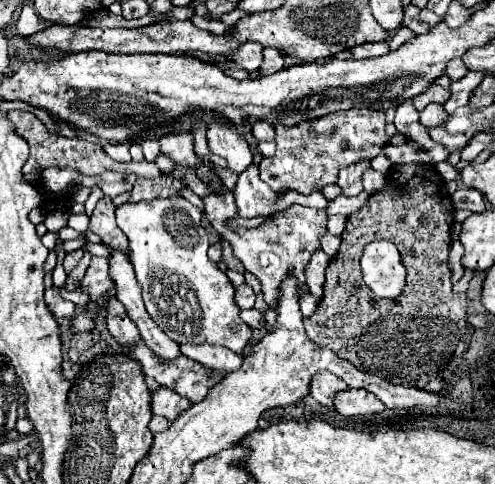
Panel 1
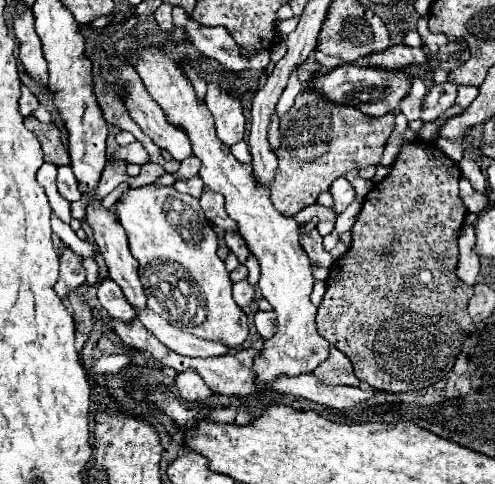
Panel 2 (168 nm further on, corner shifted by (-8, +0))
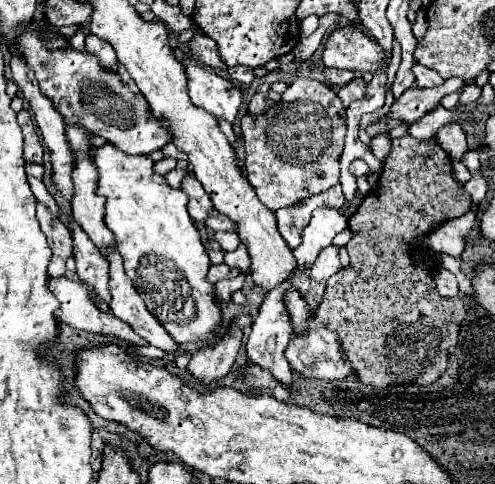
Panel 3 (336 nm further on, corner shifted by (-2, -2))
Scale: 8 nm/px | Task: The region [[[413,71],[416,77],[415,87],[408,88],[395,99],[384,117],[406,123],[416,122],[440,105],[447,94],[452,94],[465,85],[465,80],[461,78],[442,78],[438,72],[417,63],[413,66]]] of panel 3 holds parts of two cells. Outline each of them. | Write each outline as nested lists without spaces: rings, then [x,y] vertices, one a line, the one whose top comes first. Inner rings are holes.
[[[417,63],[413,66],[413,71],[416,77],[415,87],[420,89],[438,87],[445,81],[445,78],[439,76],[438,72]]]
[[[454,77],[445,79],[438,87],[428,89],[410,87],[394,100],[394,104],[390,106],[390,110],[384,114],[384,117],[406,123],[416,122],[430,110],[433,110],[435,106],[440,105],[440,101],[447,94],[452,94],[462,88],[464,83],[465,80]]]

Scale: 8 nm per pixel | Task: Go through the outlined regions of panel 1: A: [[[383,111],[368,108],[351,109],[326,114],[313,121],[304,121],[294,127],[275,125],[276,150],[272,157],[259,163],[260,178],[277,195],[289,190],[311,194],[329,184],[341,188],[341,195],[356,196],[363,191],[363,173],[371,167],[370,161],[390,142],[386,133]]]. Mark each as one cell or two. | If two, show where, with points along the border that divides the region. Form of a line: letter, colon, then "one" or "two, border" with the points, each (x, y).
A: two, border (369, 161), (356, 161), (344, 166), (337, 173), (335, 183)

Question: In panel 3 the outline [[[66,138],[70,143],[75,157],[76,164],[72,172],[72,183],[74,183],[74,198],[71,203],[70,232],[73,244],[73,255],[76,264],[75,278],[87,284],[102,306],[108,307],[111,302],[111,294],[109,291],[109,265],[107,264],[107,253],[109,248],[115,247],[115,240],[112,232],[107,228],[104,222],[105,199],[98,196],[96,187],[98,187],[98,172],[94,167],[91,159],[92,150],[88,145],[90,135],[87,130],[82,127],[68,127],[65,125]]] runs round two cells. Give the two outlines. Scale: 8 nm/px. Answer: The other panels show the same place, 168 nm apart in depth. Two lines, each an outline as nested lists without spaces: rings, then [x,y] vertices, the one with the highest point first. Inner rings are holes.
[[[65,125],[65,129],[66,138],[68,138],[68,142],[70,143],[70,149],[72,149],[76,157],[76,164],[74,171],[72,172],[74,198],[71,203],[71,217],[81,225],[82,229],[85,230],[86,235],[94,242],[95,247],[100,250],[100,253],[102,253],[104,257],[107,257],[109,248],[115,247],[115,240],[112,232],[107,228],[106,223],[104,222],[105,199],[103,199],[103,196],[98,196],[96,193],[96,187],[98,187],[98,172],[91,159],[92,150],[88,145],[88,138],[91,135],[82,127],[68,127],[68,125]]]
[[[73,217],[70,218],[70,232],[73,244],[73,255],[76,264],[75,278],[87,284],[102,306],[108,307],[111,302],[109,291],[109,265],[107,259],[94,242],[86,235],[84,229]]]

